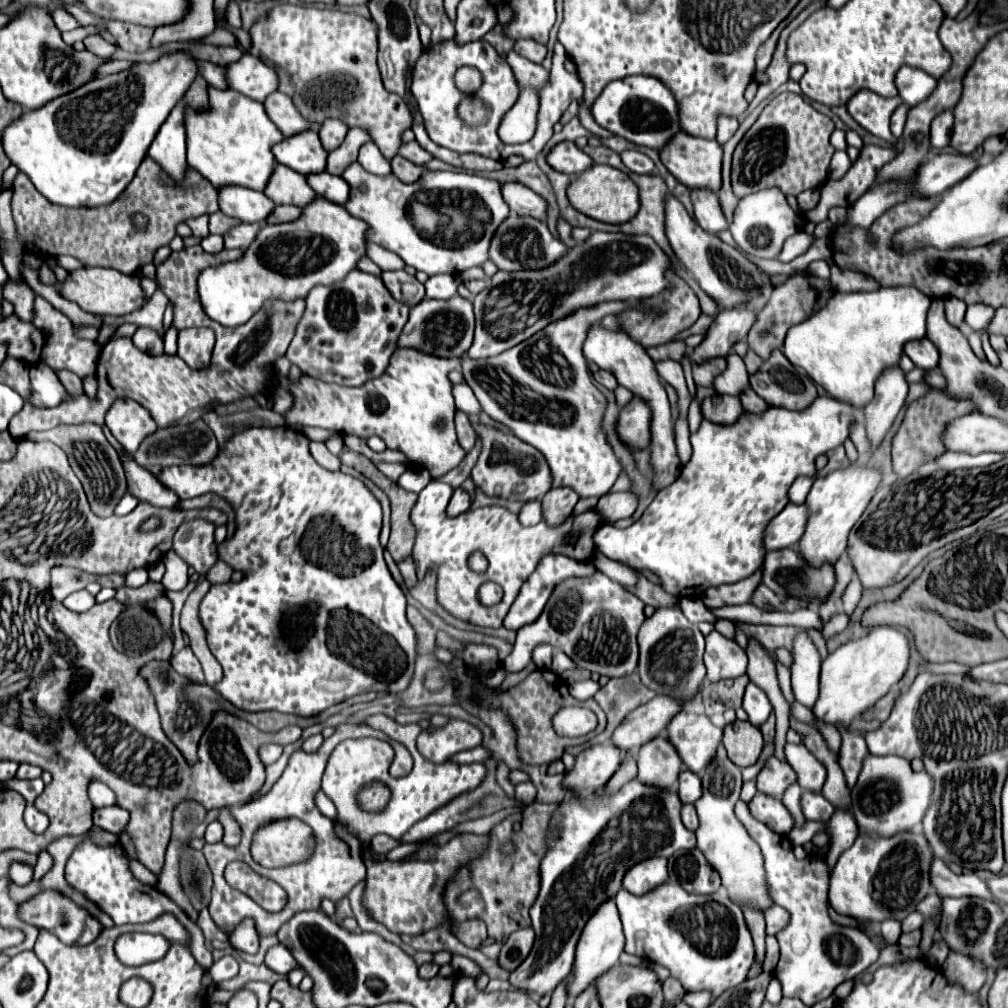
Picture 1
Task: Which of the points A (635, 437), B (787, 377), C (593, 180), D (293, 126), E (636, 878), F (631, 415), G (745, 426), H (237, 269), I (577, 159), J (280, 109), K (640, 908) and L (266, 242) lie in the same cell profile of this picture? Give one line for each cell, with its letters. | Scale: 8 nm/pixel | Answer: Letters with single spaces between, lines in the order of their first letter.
A F
B
C
D J
E
G
H L
I
K

